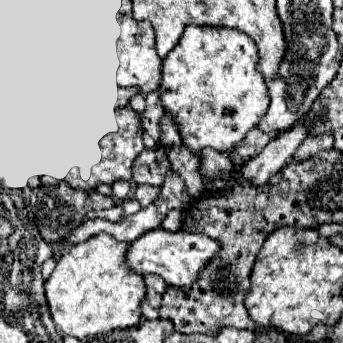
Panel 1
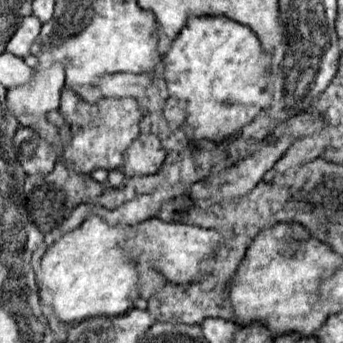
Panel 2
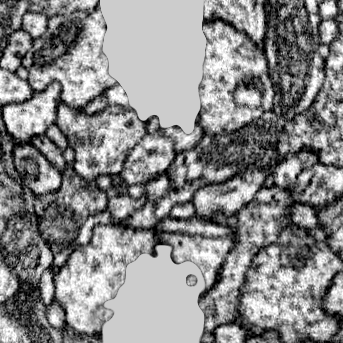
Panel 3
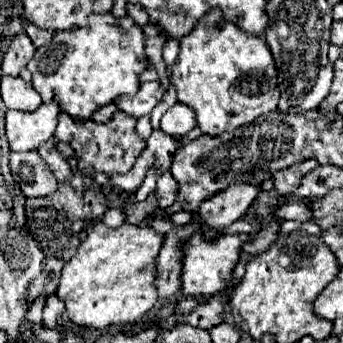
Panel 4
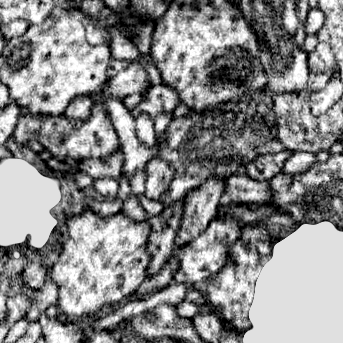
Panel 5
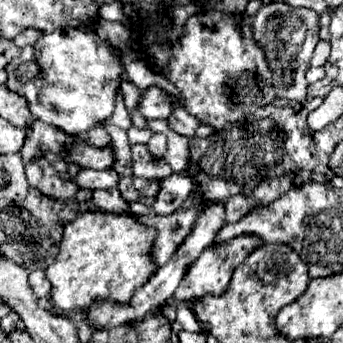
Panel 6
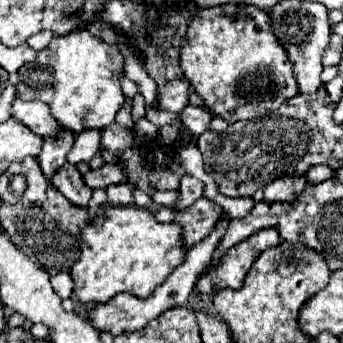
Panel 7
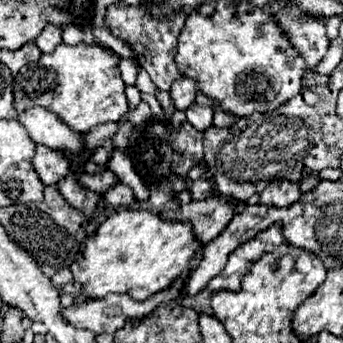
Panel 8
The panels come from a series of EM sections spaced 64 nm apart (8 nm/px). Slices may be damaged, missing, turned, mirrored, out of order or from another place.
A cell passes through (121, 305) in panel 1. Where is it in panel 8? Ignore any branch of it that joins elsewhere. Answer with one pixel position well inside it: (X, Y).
(137, 254)

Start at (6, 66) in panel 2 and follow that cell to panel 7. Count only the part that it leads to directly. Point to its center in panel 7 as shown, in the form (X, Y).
(36, 115)

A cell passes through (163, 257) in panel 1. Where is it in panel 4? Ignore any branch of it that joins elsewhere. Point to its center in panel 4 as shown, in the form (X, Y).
(209, 269)

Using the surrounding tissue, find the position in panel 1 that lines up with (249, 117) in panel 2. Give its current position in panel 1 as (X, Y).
(251, 123)

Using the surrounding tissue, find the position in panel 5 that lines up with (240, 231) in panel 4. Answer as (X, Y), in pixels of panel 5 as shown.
(219, 217)

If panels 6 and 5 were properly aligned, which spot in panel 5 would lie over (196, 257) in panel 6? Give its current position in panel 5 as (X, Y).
(194, 243)

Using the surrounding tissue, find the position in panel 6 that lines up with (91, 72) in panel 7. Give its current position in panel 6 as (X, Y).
(78, 74)

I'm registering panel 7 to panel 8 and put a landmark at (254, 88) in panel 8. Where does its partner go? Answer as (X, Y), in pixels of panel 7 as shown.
(257, 89)

